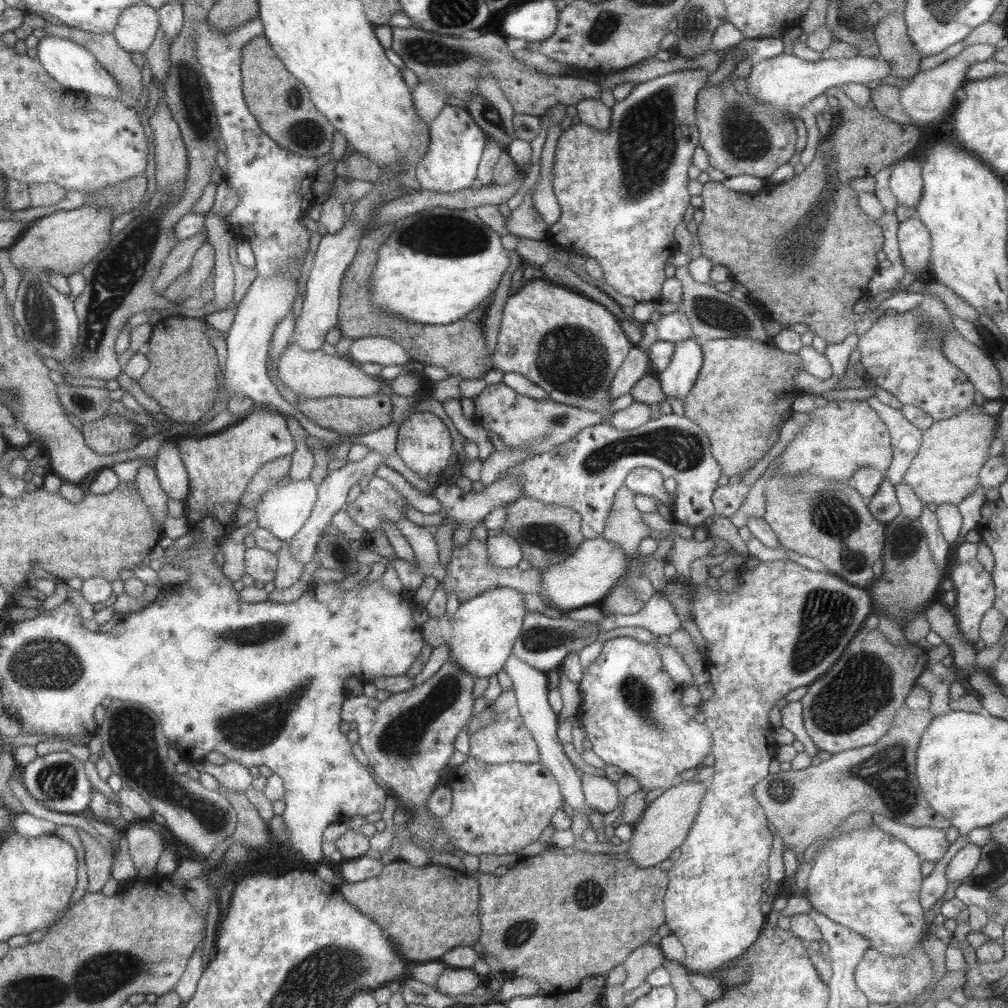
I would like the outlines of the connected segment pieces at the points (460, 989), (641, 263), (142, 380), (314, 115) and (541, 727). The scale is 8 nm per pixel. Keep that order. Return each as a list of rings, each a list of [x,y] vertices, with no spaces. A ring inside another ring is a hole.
[[[448,967],[436,980],[436,990],[444,995],[471,995],[482,984],[482,978],[468,968]]]
[[[688,68],[682,72],[672,72],[666,76],[658,76],[653,80],[637,84],[624,100],[616,101],[611,107],[611,123],[608,132],[600,132],[589,124],[572,123],[568,130],[558,138],[555,157],[553,158],[553,191],[561,208],[559,220],[550,225],[544,241],[568,253],[583,252],[589,258],[595,258],[604,272],[602,281],[611,286],[616,292],[624,296],[635,298],[637,302],[660,300],[661,290],[667,280],[664,267],[666,260],[672,257],[676,249],[676,227],[683,221],[683,216],[690,206],[690,192],[688,191],[688,168],[692,164],[692,154],[699,145],[699,126],[695,115],[695,104],[698,91],[706,85],[710,73],[700,68]]]
[[[174,315],[161,318],[153,325],[149,344],[150,352],[146,354],[150,361],[150,368],[137,380],[142,390],[161,406],[161,412],[177,422],[198,422],[202,416],[206,415],[211,406],[215,404],[218,392],[218,359],[216,349],[206,335],[205,324],[199,318],[191,318],[183,315]]]
[[[264,36],[242,48],[243,95],[260,128],[278,146],[297,154],[321,158],[330,153],[335,129],[312,102],[309,90],[284,67]]]
[[[516,654],[508,657],[507,663],[503,666],[513,682],[513,691],[517,696],[519,713],[523,718],[526,728],[534,736],[540,749],[541,763],[548,767],[555,779],[558,781],[561,795],[566,802],[566,808],[569,811],[579,810],[579,808],[589,808],[585,794],[581,787],[581,776],[576,773],[573,763],[566,756],[563,745],[560,744],[557,728],[559,725],[559,714],[555,713],[550,706],[548,697],[548,676],[544,671],[538,671],[533,666],[520,660]]]

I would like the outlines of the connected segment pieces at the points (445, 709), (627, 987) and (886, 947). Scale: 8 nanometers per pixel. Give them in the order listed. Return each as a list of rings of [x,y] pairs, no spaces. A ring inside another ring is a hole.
[[[448,659],[441,668],[428,680],[421,685],[416,685],[410,690],[396,693],[392,692],[390,697],[384,701],[378,701],[376,698],[366,697],[365,695],[354,696],[348,694],[343,702],[341,717],[344,722],[356,722],[359,732],[359,744],[363,748],[368,761],[374,768],[374,771],[387,784],[391,794],[400,808],[411,815],[412,823],[434,823],[437,828],[435,836],[431,840],[419,840],[413,838],[415,844],[424,847],[429,843],[436,852],[445,852],[451,854],[460,854],[458,848],[451,843],[450,837],[441,828],[441,818],[437,818],[426,809],[426,800],[430,794],[437,788],[441,778],[440,771],[447,768],[449,760],[454,754],[454,740],[462,732],[474,708],[475,697],[472,695],[474,690],[475,676],[466,672],[457,665],[454,659]]]
[[[648,942],[635,948],[623,962],[627,974],[623,983],[625,994],[636,990],[638,986],[642,986],[654,970],[663,967],[666,960],[663,950],[658,945]]]
[[[872,824],[864,829],[841,834],[818,852],[809,875],[806,895],[816,910],[866,937],[871,942],[871,948],[879,950],[884,956],[908,956],[910,951],[921,945],[922,936],[928,933],[924,933],[927,915],[919,899],[924,878],[920,873],[922,861],[919,854],[905,842]]]

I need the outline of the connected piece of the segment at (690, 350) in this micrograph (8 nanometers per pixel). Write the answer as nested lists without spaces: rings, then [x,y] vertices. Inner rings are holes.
[[[692,336],[675,344],[670,364],[658,374],[665,396],[683,400],[692,390],[703,365],[701,345]]]

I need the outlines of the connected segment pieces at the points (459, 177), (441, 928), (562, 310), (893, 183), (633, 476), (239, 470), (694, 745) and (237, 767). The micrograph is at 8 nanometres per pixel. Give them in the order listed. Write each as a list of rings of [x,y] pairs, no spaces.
[[[446,105],[429,124],[430,148],[414,167],[416,180],[422,189],[447,193],[468,188],[477,177],[488,136],[476,124],[473,116],[459,106]]]
[[[398,859],[392,861],[390,864],[387,864],[378,876],[374,876],[357,883],[342,883],[339,887],[339,891],[344,895],[344,898],[348,903],[353,904],[359,911],[362,911],[365,915],[368,915],[372,920],[374,920],[375,923],[378,923],[380,928],[383,930],[383,933],[388,938],[391,938],[391,942],[394,943],[396,948],[399,950],[398,954],[402,956],[402,958],[411,962],[441,960],[444,954],[446,954],[446,952],[448,952],[451,948],[457,946],[473,946],[473,944],[479,940],[481,935],[481,922],[478,912],[478,903],[480,900],[478,877],[470,876],[470,874],[463,873],[453,867],[433,864],[426,866],[412,866],[406,861]]]
[[[543,278],[523,282],[507,303],[501,321],[492,362],[505,373],[522,373],[543,388],[552,400],[576,408],[599,412],[602,422],[614,416],[611,399],[612,379],[621,367],[634,343],[620,326],[620,320],[602,304],[562,285],[548,283]]]
[[[900,159],[891,166],[889,187],[898,203],[915,208],[920,202],[923,189],[922,165],[913,159]]]
[[[638,467],[632,470],[624,485],[636,495],[652,496],[665,504],[672,498],[664,488],[662,473],[650,467]]]
[[[259,408],[226,429],[196,438],[178,436],[176,442],[182,462],[190,479],[190,492],[185,502],[185,517],[194,542],[190,551],[212,551],[222,546],[234,519],[242,507],[242,495],[254,474],[263,464],[292,454],[296,443],[287,425],[284,414],[274,409]]]
[[[628,636],[608,639],[604,642],[602,651],[597,659],[595,659],[594,662],[583,672],[583,677],[579,682],[579,687],[583,694],[583,699],[579,708],[579,716],[582,719],[582,724],[585,728],[587,738],[592,742],[593,751],[606,765],[617,766],[618,768],[621,768],[625,774],[633,776],[635,780],[641,784],[641,788],[649,788],[650,790],[656,790],[657,788],[669,789],[679,781],[678,776],[681,772],[690,770],[690,768],[700,767],[704,758],[711,755],[711,748],[713,747],[711,730],[700,718],[695,718],[686,714],[685,706],[681,701],[684,686],[675,683],[672,678],[670,678],[668,671],[663,665],[661,656],[654,645]]]
[[[204,760],[195,763],[194,766],[200,772],[212,774],[219,784],[226,787],[229,791],[244,793],[253,784],[250,770],[246,766],[242,766],[242,764],[238,764],[238,762],[228,761],[222,766],[216,766],[216,764],[211,764]]]

